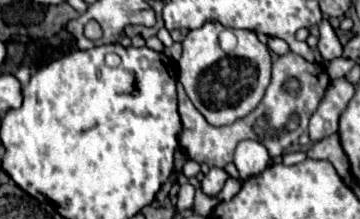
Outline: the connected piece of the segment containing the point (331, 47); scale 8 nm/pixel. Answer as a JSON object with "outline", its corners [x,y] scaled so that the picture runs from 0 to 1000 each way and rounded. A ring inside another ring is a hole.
{"outline":[[[889,91],[883,100],[883,237],[900,274],[928,274],[939,256],[950,256],[950,201],[928,146],[928,128],[917,119],[911,91]]]}

